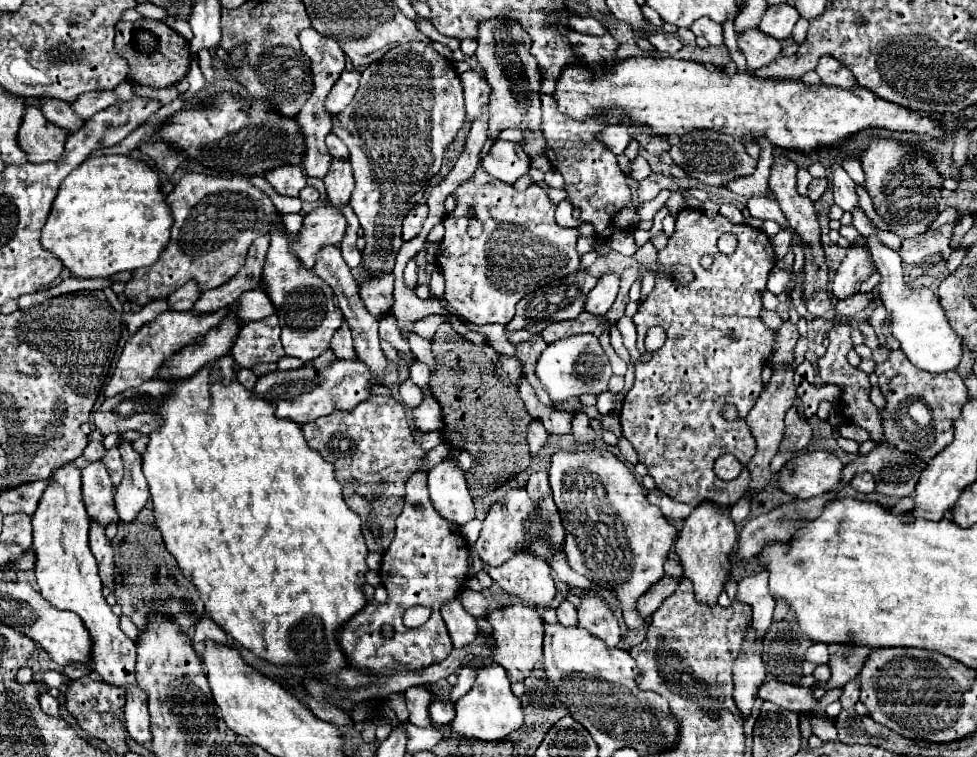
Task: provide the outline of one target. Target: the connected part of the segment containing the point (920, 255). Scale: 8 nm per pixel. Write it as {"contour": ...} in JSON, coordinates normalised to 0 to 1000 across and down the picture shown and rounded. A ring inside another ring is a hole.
{"contour":[[[970,293],[958,304],[950,304],[933,317],[925,317],[923,320],[923,330],[921,330],[921,341],[925,349],[944,349],[950,338],[964,333],[966,341],[970,341],[972,336],[972,314],[974,314],[974,304],[981,296],[979,293]]]}

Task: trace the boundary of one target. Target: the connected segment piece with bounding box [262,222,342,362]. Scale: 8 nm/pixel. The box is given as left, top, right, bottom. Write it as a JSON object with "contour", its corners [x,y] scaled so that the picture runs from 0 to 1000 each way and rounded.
{"contour":[[[280,293],[280,304],[276,301],[276,312],[278,317],[272,336],[268,367],[287,420],[289,457],[295,470],[303,470],[311,478],[321,476],[338,460],[338,446],[350,428],[350,410],[346,407],[346,396],[340,388],[338,378],[330,367],[319,367],[319,357],[309,354],[303,338],[295,330],[293,312],[287,309],[285,293]]]}

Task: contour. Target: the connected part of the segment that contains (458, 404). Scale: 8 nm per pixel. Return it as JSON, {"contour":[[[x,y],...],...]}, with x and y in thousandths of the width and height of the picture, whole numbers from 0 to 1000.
{"contour":[[[467,441],[444,446],[442,468],[446,473],[446,489],[442,491],[440,513],[452,536],[454,581],[463,592],[479,594],[485,605],[485,616],[477,624],[479,642],[483,647],[508,645],[538,621],[542,610],[538,571],[545,552],[530,523],[530,513],[526,507],[514,507],[506,486],[512,468],[502,454],[487,457]]]}

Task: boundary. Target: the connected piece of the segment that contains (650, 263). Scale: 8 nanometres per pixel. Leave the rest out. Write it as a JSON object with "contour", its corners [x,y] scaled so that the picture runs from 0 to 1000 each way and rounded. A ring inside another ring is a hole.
{"contour":[[[663,320],[663,322],[659,322],[651,336],[649,336],[649,341],[651,341],[651,346],[661,346],[661,351],[663,354],[667,354],[669,359],[673,357],[673,343],[671,343],[671,330],[669,330],[669,325]]]}

